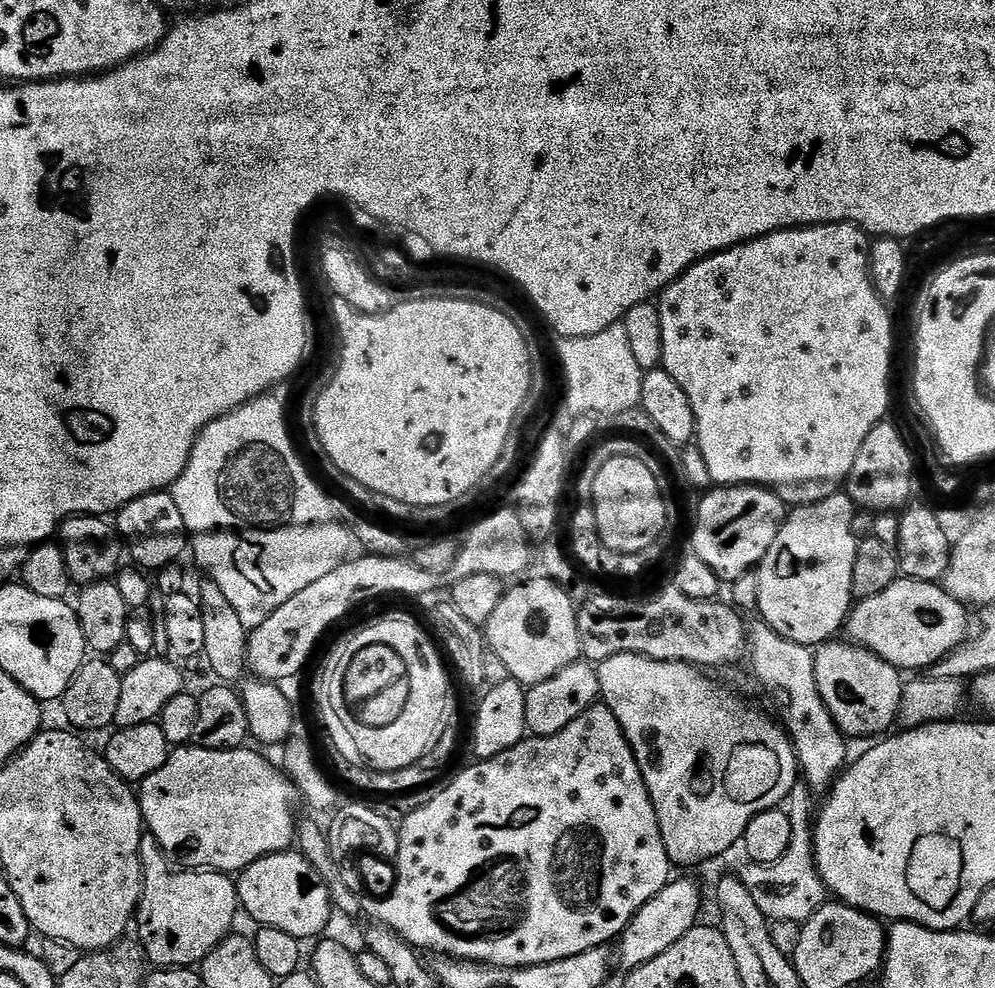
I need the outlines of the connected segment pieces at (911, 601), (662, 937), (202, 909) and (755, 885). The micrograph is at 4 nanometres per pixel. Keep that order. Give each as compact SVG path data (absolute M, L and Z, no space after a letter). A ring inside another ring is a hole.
M898 578L882 594L853 607L846 621L847 639L901 670L928 670L969 635L968 612L939 583Z
M673 879L661 892L654 894L654 898L650 898L650 902L646 902L646 906L642 906L642 910L638 910L624 928L618 940L621 966L624 970L631 970L670 950L678 938L697 927L696 915L699 912L700 896L695 886L688 880Z
M145 834L140 837L140 871L144 873L144 886L140 890L140 903L134 913L134 924L140 927L140 933L138 933L138 939L143 947L144 955L149 965L155 966L156 968L186 968L189 966L199 965L206 957L210 954L210 950L215 948L222 939L222 933L225 931L224 920L228 924L232 924L236 920L236 912L238 916L238 897L236 895L235 883L229 882L224 888L224 896L211 884L208 880L203 880L203 875L196 874L193 880L187 880L184 876L175 876L172 873L173 865L170 863L169 857L165 856L164 851L161 850L160 845L157 844L151 834Z
M804 812L795 813L788 853L777 864L756 866L751 869L753 872L743 873L744 885L754 894L754 902L758 902L769 921L789 918L802 918L806 921L826 902L824 879L816 868L816 857L812 850L812 829L810 816ZM774 878L784 878L784 884L774 886Z

